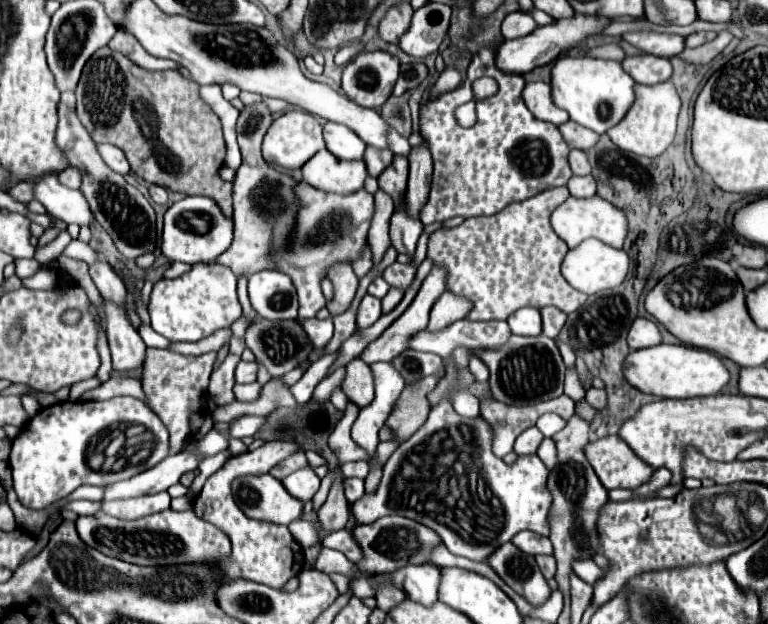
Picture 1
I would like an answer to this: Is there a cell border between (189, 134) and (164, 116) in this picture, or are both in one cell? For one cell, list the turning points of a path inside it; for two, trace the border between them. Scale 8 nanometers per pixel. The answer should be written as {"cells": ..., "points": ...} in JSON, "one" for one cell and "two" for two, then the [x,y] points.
{"cells":"one","points":[[175,129]]}

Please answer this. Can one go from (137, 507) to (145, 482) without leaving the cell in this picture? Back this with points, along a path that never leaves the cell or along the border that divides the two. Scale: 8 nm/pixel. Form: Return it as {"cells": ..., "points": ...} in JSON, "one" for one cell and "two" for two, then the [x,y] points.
{"cells":"two","points":[[103,501],[127,499],[144,495],[153,495],[156,493],[167,491]]}

